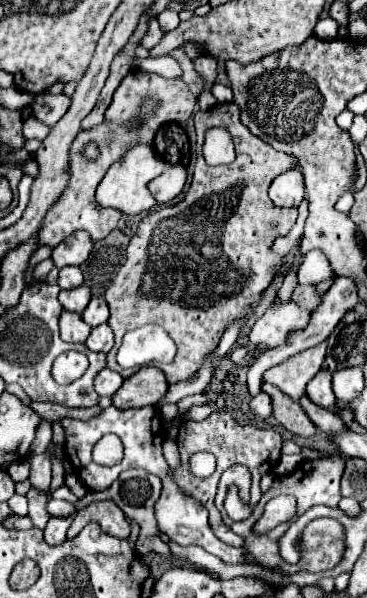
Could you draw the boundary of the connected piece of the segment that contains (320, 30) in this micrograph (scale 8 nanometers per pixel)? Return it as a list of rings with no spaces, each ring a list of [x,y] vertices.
[[[326,16],[316,24],[314,34],[320,38],[336,38],[338,36],[338,22],[332,16]]]

